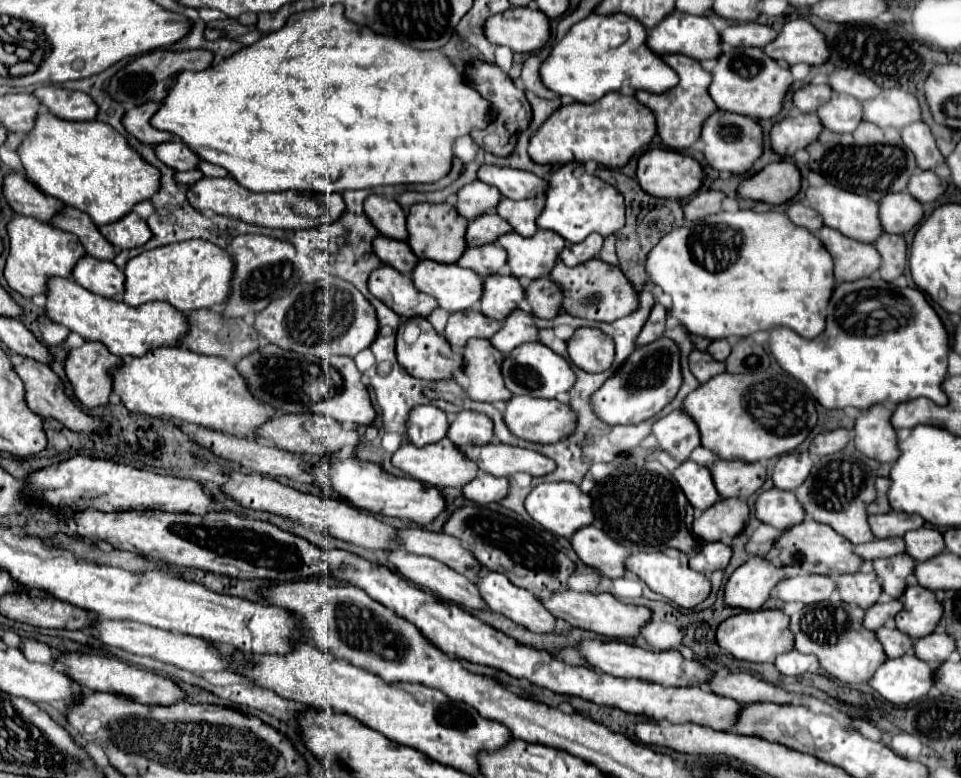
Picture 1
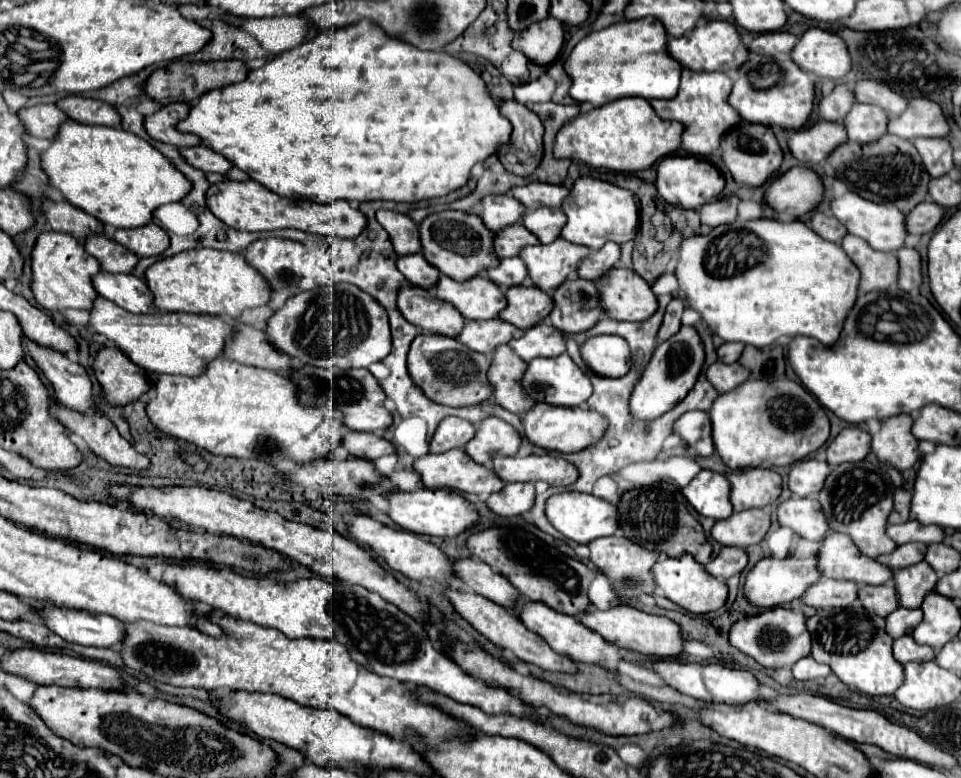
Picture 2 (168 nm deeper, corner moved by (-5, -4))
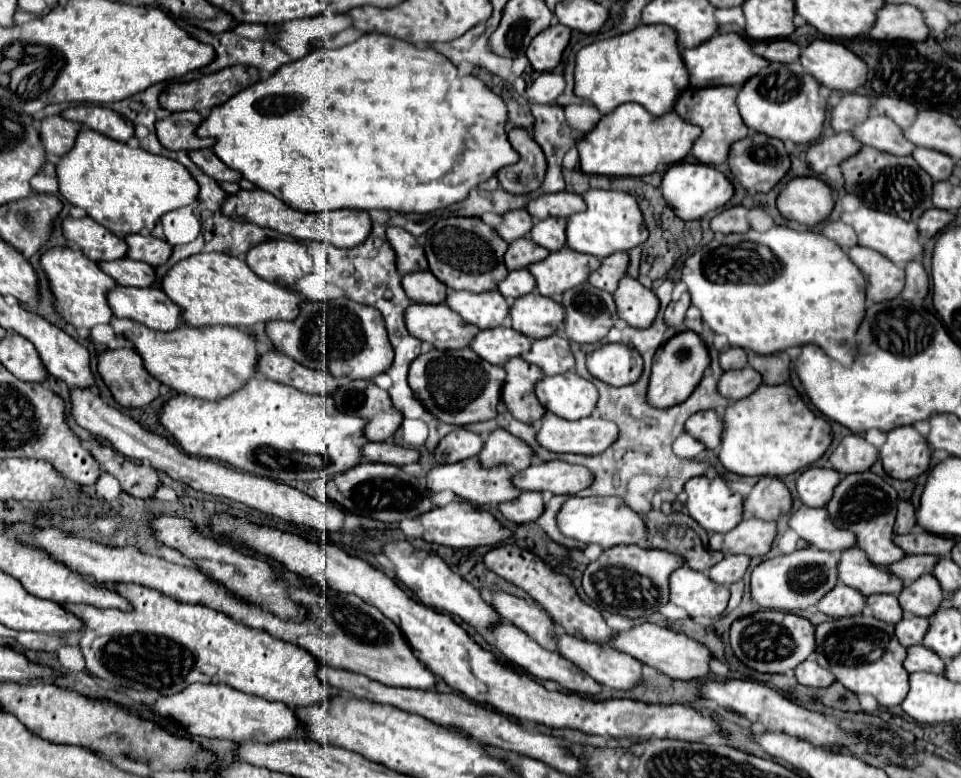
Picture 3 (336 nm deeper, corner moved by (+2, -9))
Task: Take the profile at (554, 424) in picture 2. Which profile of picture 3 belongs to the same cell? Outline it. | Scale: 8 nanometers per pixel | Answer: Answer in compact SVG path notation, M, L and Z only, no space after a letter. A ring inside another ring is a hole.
M544 413L538 429L538 443L554 453L598 455L618 437L618 427L600 417L566 421L554 413Z

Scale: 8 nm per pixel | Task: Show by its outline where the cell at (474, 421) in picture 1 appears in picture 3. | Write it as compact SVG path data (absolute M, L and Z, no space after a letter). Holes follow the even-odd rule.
M496 429L486 437L484 447L476 457L486 469L506 465L512 467L510 471L522 471L530 465L532 449L506 429Z

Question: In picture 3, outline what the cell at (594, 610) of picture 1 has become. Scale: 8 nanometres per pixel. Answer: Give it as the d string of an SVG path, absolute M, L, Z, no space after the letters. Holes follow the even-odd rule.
M640 623L628 631L618 631L612 635L610 639L612 647L618 651L624 651L628 655L632 655L634 659L638 659L644 665L650 665L654 669L658 669L660 673L672 677L672 679L702 679L710 669L708 669L708 661L710 661L710 651L708 647L696 643L694 639L676 633L672 629L654 625L654 623Z

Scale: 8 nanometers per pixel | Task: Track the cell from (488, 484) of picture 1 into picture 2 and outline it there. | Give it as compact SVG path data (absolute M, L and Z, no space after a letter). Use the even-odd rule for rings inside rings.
M505 484L501 492L487 498L489 508L499 516L521 516L535 504L533 484Z

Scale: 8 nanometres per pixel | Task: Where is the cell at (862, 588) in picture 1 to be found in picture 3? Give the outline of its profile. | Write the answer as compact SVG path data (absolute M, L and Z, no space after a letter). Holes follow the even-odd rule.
M870 595L866 597L866 607L872 611L872 617L886 623L896 624L904 615L896 595Z

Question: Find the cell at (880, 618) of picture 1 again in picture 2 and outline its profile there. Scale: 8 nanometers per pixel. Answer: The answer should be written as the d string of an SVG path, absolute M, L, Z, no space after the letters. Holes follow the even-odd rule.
M897 608L893 614L887 616L887 634L893 638L905 636L911 630L915 630L923 620L921 610L907 610L907 608Z

